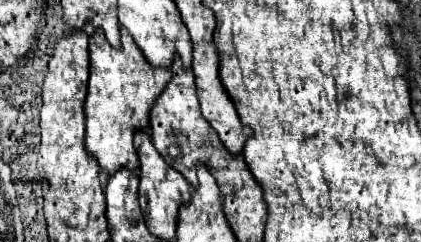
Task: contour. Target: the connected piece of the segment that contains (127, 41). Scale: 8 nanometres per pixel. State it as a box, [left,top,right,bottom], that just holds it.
[84,27,172,177]

